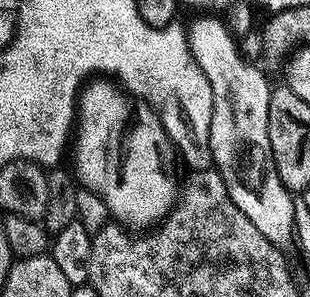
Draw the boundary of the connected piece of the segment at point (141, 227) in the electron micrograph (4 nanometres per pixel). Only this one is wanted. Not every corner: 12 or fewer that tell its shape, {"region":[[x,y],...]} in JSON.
{"region":[[111,80],[78,97],[75,180],[129,230],[176,203],[160,114]]}

